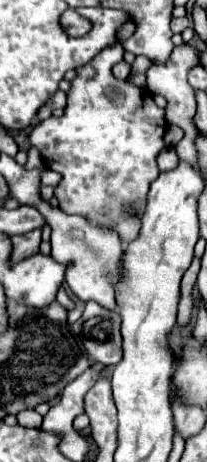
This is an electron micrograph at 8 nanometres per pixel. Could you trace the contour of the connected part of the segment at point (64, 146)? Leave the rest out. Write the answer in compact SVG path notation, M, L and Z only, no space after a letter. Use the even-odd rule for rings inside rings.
M121 44L109 46L109 50L99 54L95 62L89 62L87 66L79 68L77 78L71 82L73 86L69 90L65 114L61 118L51 118L35 124L31 128L29 138L31 138L31 144L49 162L47 168L61 174L61 180L55 186L55 198L59 202L59 208L65 214L79 214L101 228L115 230L121 242L129 244L139 236L147 190L149 190L149 184L159 176L157 154L165 148L163 136L169 124L165 120L165 110L161 110L153 102L151 92L145 92L133 86L131 82L121 82L111 74L113 64L117 64L123 58L123 52L125 50ZM129 208L135 210L131 216L127 216Z

